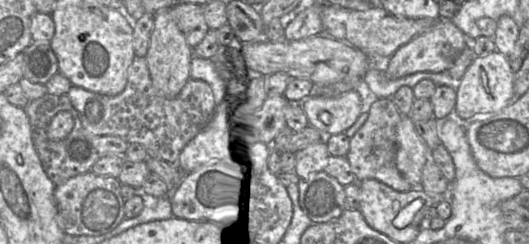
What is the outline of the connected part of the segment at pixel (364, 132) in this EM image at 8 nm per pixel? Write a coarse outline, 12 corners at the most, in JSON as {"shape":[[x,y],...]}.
{"shape":[[378,99],[350,138],[356,182],[375,179],[398,192],[412,185],[396,165],[403,115]]}

